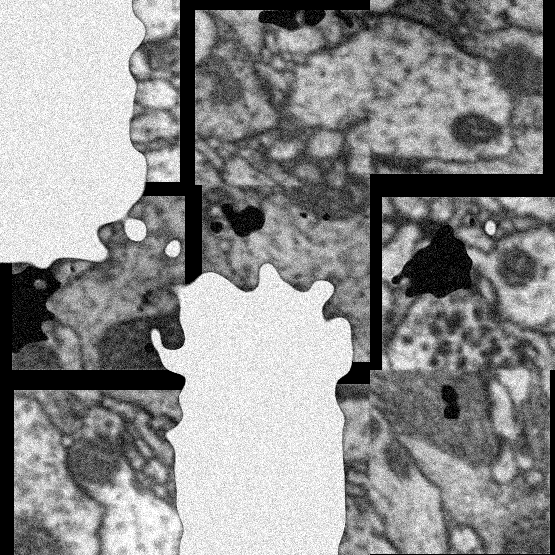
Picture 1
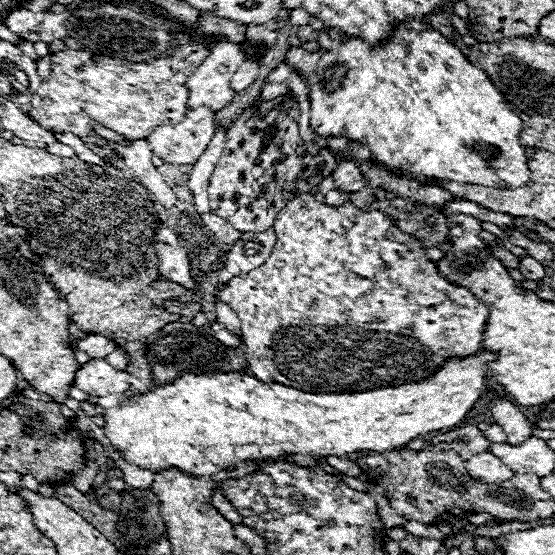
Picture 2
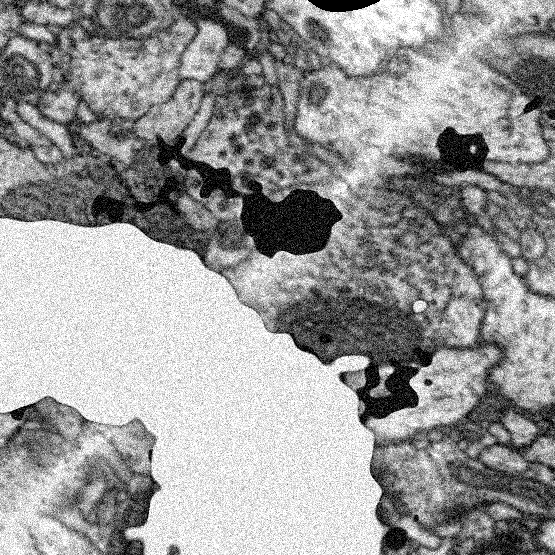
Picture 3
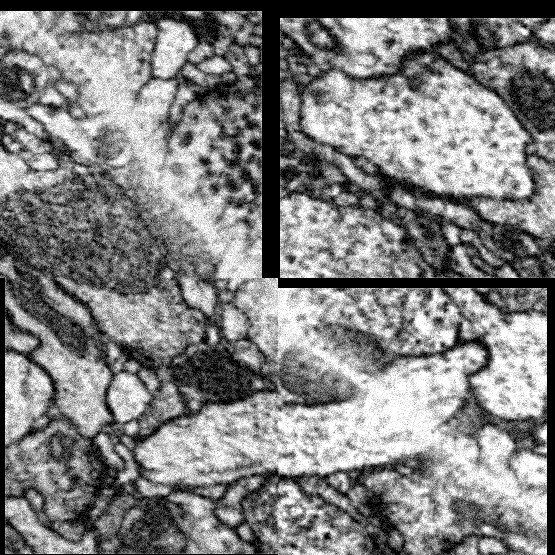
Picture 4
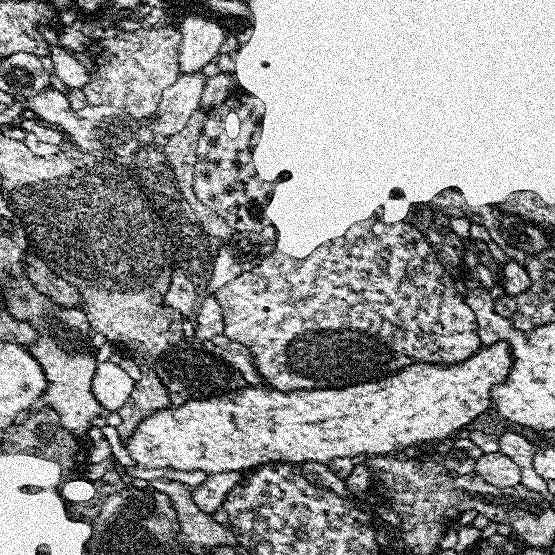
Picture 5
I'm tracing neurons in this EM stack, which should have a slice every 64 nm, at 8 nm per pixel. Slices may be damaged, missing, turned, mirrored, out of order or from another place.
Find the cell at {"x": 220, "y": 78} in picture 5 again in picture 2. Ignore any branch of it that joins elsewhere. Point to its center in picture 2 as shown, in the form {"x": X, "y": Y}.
{"x": 199, "y": 176}

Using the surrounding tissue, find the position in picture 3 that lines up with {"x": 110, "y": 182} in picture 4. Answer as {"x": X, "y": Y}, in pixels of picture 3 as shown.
{"x": 116, "y": 172}

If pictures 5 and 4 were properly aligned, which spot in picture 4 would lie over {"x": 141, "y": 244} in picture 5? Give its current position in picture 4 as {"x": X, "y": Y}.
{"x": 135, "y": 258}

